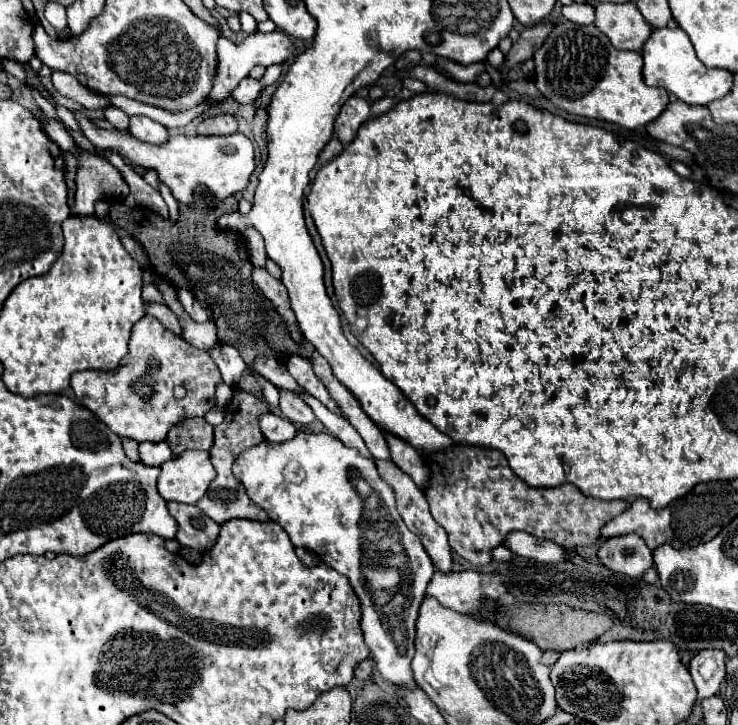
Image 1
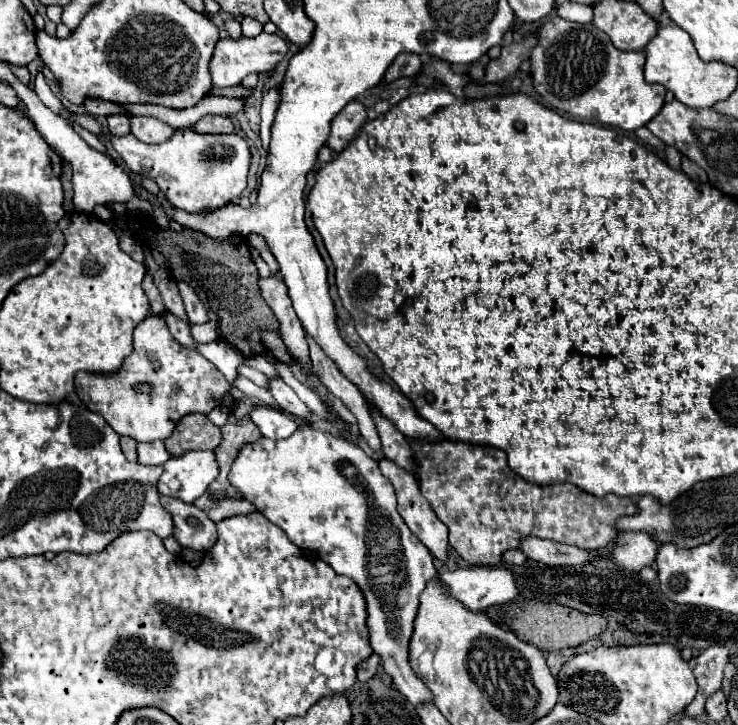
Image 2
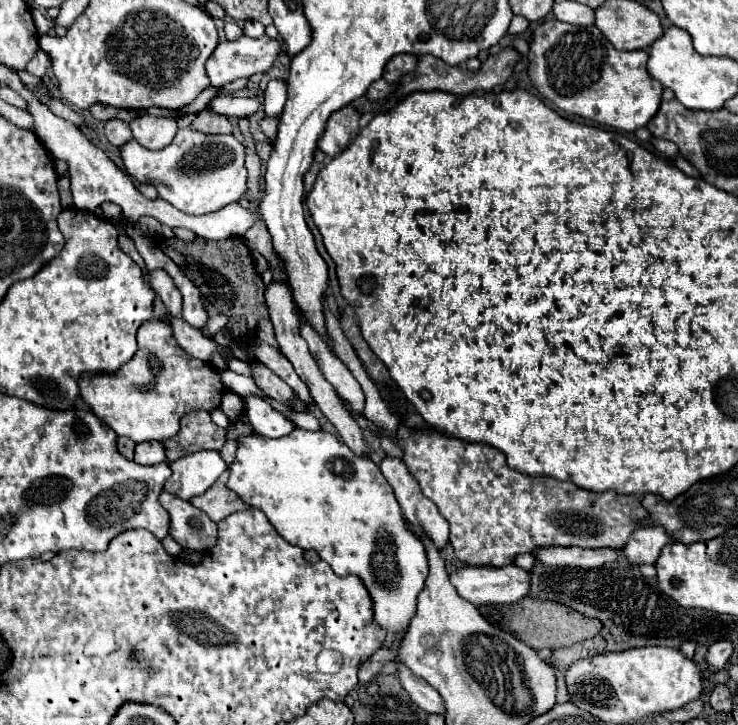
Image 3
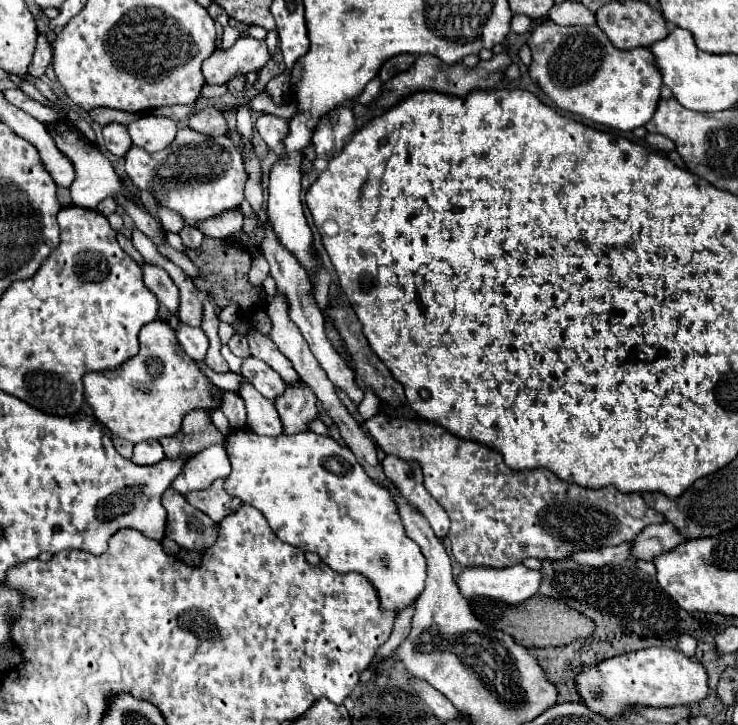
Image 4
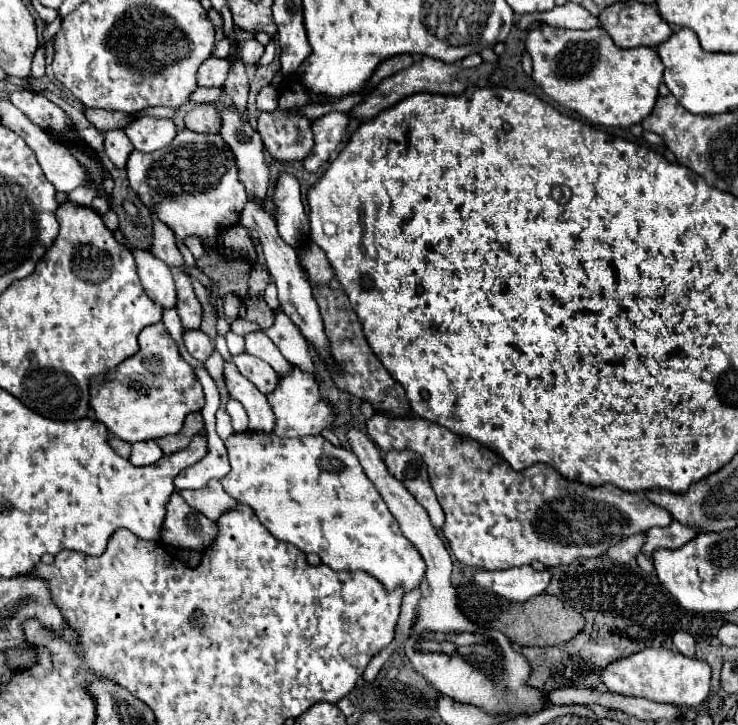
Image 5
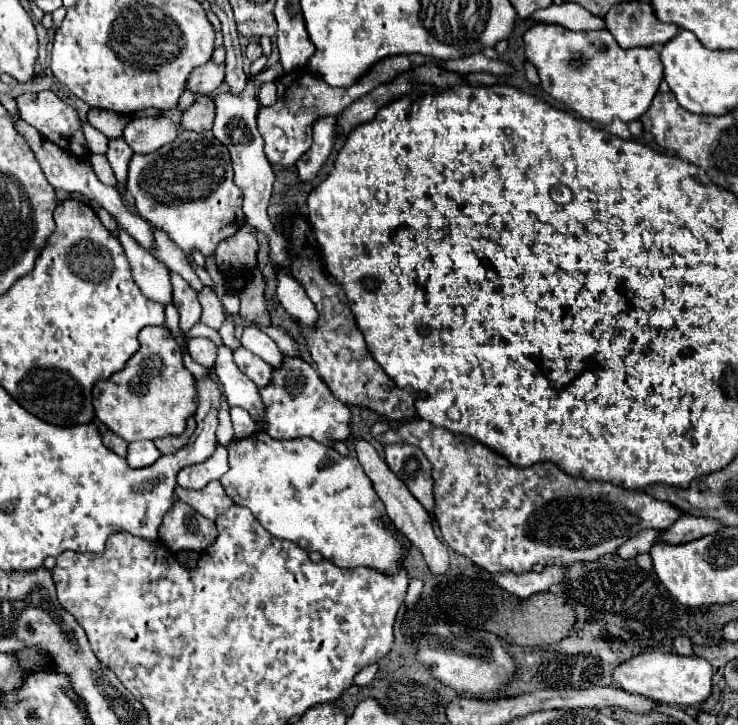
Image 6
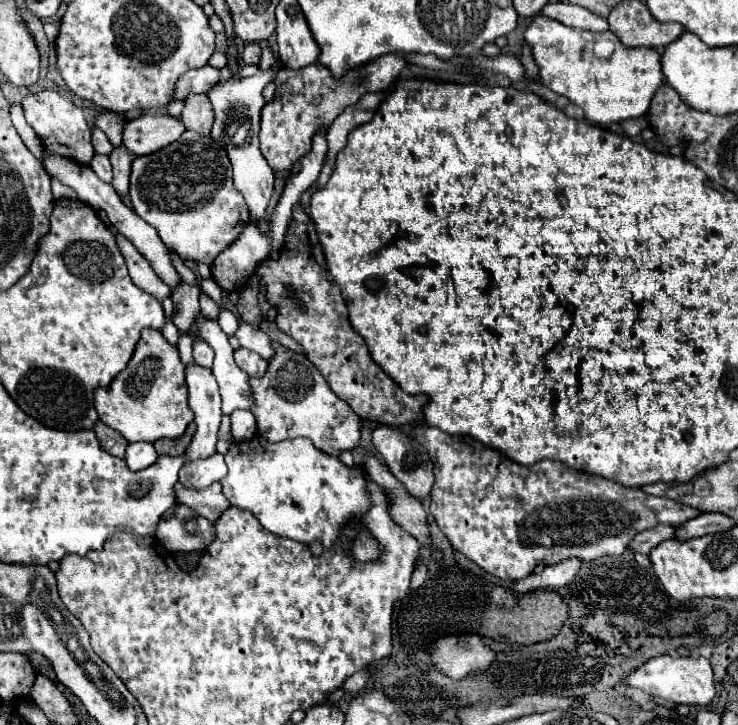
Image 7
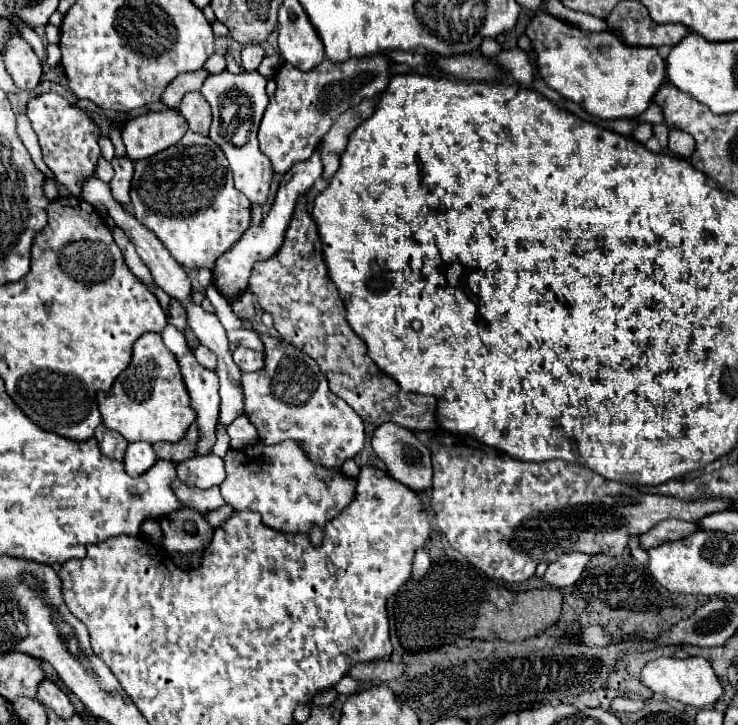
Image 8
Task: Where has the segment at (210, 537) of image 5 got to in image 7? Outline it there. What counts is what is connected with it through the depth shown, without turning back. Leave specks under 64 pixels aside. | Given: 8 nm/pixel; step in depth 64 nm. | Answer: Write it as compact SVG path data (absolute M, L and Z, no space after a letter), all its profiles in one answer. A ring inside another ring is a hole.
M184 504L170 508L156 528L156 540L168 552L204 550L214 538L214 524Z

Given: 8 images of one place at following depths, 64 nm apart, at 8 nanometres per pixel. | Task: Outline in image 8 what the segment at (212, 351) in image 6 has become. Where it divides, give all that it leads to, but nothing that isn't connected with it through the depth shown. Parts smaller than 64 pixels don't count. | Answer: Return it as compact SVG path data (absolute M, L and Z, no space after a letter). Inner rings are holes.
M198 346L198 348L194 350L194 356L196 356L196 360L198 360L204 368L208 368L208 370L216 370L216 364L218 364L216 354L210 352L206 346Z

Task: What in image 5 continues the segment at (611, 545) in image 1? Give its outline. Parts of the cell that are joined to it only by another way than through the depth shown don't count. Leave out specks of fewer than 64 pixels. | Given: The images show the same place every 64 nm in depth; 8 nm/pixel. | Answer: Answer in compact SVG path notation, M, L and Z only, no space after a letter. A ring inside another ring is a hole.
M674 520L666 528L652 528L650 532L646 532L648 540L646 540L646 548L642 548L642 552L646 556L650 556L656 548L680 548L688 540L696 538L698 532L700 532L698 528L686 526L686 524L680 524Z

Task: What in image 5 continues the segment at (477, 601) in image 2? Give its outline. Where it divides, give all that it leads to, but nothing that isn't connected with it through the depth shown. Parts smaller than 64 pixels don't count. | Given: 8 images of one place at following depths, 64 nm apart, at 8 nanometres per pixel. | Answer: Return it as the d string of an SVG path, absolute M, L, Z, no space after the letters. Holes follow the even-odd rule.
M530 566L510 570L482 570L474 576L474 582L482 590L490 590L514 602L524 602L536 594L542 594L550 580L552 572L548 568L536 572Z

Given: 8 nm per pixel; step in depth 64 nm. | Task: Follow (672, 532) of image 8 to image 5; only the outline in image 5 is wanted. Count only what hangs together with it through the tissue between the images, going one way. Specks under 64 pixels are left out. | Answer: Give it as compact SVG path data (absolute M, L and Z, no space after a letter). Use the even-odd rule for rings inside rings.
M640 532L638 536L630 536L630 538L622 540L622 544L616 544L614 548L610 548L610 552L606 552L606 556L614 558L618 562L630 562L632 558L636 558L636 554L640 554L644 542L646 542L646 534Z

